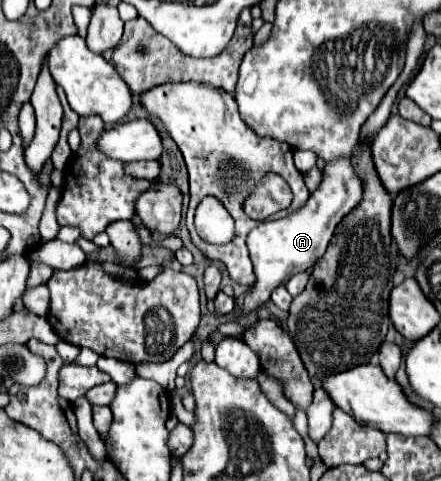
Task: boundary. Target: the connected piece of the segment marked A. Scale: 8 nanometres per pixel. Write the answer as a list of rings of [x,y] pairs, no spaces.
[[[340,156],[326,162],[320,186],[310,194],[308,202],[302,208],[294,210],[284,218],[260,222],[260,226],[256,226],[246,240],[250,250],[250,260],[254,264],[256,282],[250,288],[250,292],[244,294],[242,312],[248,314],[264,306],[278,284],[286,284],[288,278],[292,278],[294,274],[314,266],[316,260],[326,252],[334,228],[340,224],[344,214],[348,214],[362,202],[362,194],[364,194],[362,180],[356,172],[356,166],[352,164],[352,156]]]

